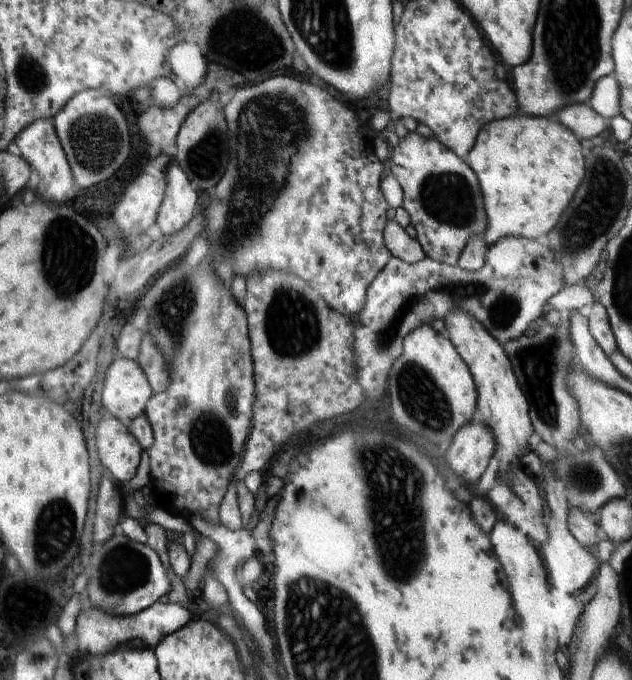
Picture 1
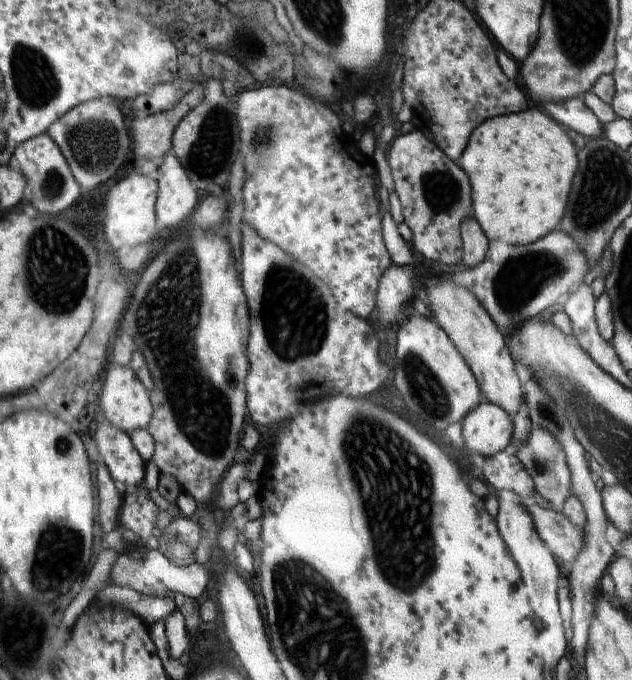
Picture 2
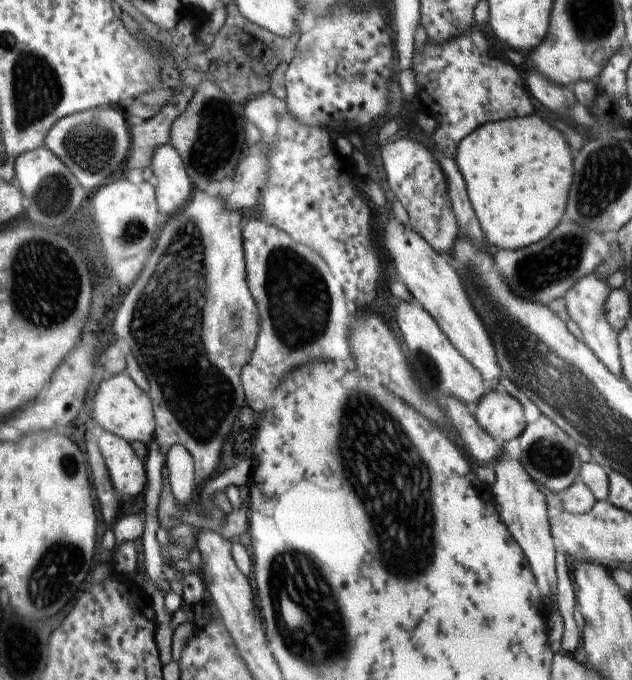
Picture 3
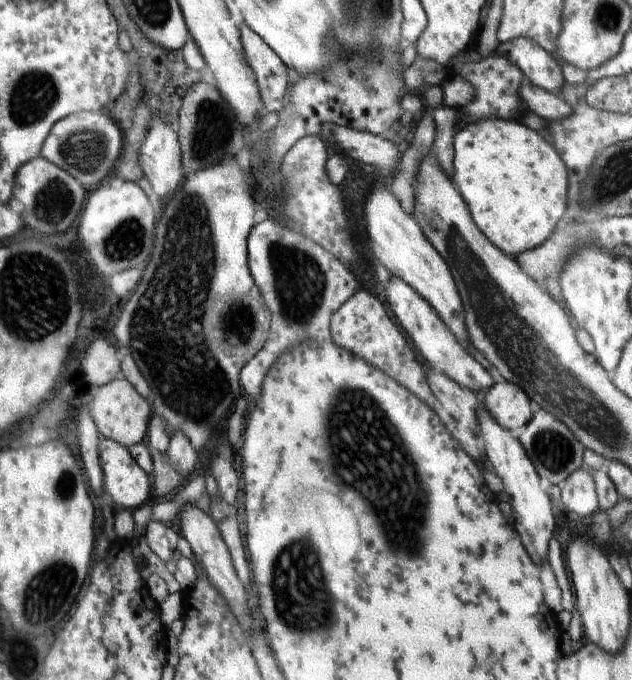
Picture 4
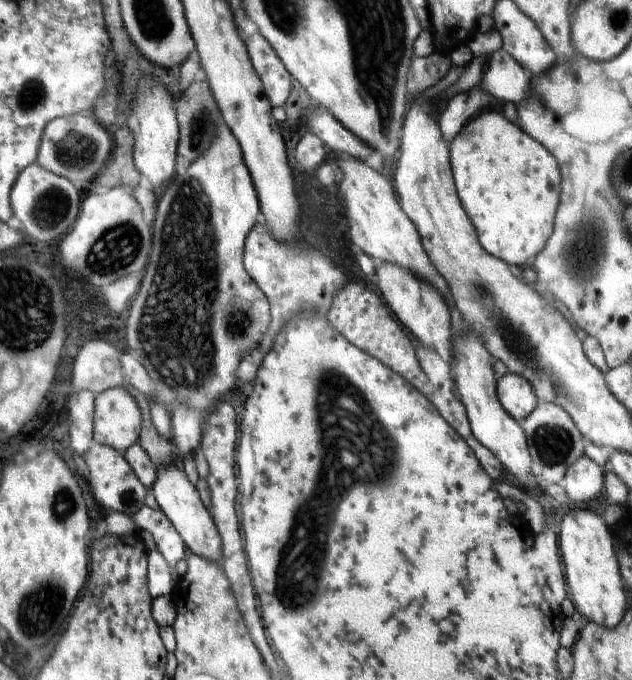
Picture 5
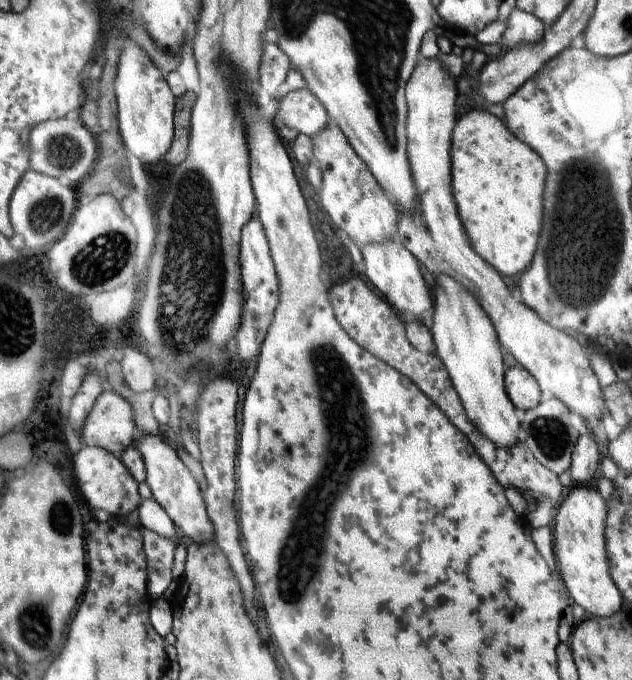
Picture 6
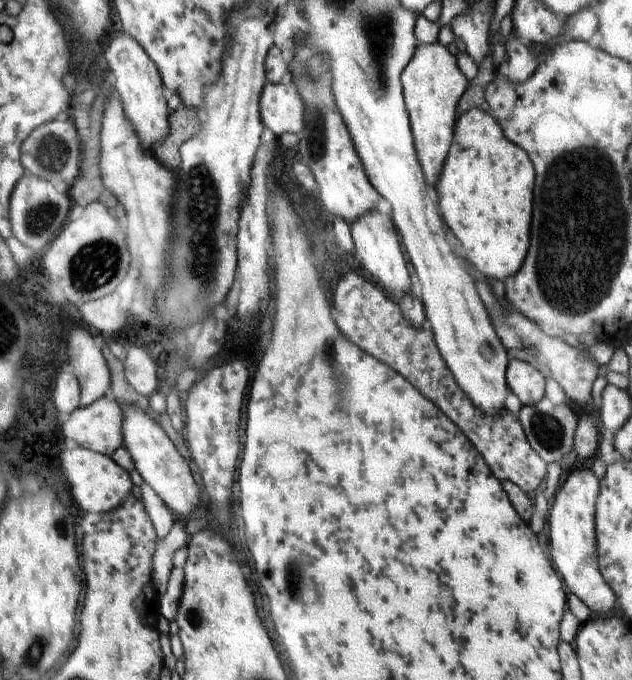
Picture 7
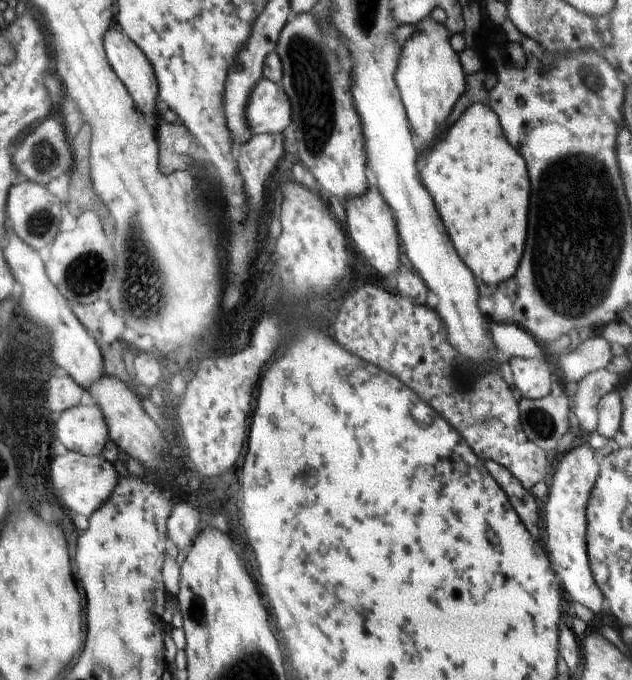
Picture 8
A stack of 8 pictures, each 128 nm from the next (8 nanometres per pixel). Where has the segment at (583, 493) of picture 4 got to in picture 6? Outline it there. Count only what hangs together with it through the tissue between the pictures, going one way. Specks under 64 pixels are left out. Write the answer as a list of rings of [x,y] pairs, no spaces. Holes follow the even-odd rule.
[[[580,435],[574,446],[571,465],[568,469],[573,485],[591,485],[592,478],[596,476],[596,470],[600,466],[601,459],[598,445],[593,436]]]

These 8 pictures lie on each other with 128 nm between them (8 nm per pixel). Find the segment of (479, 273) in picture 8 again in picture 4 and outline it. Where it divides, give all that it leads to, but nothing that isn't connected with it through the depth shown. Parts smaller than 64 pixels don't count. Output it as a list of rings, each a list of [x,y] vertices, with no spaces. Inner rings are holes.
[[[476,120],[454,134],[454,162],[451,181],[464,199],[468,212],[480,232],[506,256],[517,257],[544,244],[560,221],[568,205],[569,172],[554,146],[536,130],[520,122]]]

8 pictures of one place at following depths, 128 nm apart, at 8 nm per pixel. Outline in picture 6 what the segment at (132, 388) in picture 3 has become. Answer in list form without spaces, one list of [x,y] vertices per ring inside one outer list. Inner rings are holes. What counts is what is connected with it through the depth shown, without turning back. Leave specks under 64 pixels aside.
[[[106,387],[96,399],[81,436],[84,445],[106,449],[119,458],[137,435],[132,405]]]

